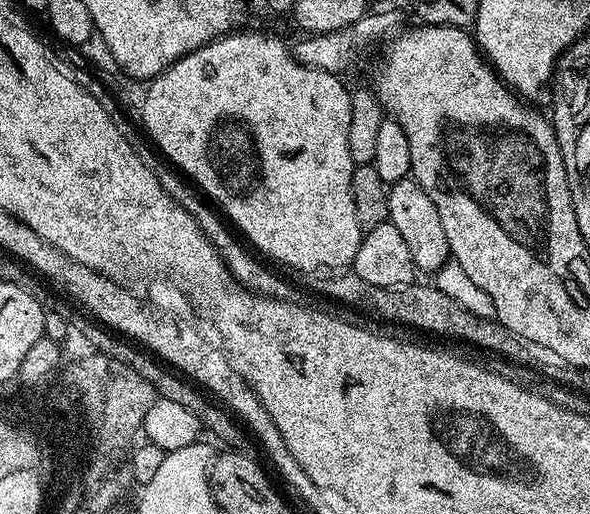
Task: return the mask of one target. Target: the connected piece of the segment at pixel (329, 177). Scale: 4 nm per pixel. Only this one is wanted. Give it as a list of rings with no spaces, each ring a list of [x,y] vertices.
[[[245,31],[223,35],[221,39],[213,39],[208,45],[188,53],[183,59],[174,62],[169,69],[161,71],[159,75],[149,80],[147,87],[150,88],[142,99],[143,124],[141,123],[141,126],[152,140],[153,146],[161,154],[163,151],[171,159],[169,162],[203,196],[211,195],[206,197],[213,200],[215,204],[218,202],[226,210],[225,218],[237,228],[241,238],[255,252],[263,251],[267,256],[262,255],[267,260],[275,259],[278,263],[287,263],[298,271],[318,271],[321,267],[349,268],[356,257],[356,249],[360,249],[364,234],[364,228],[356,217],[356,201],[352,201],[352,173],[356,164],[352,161],[352,153],[348,149],[348,127],[352,125],[350,91],[341,83],[342,79],[337,74],[310,68],[294,60],[287,41],[285,43],[284,40],[277,39],[274,35],[265,35],[262,31]]]

